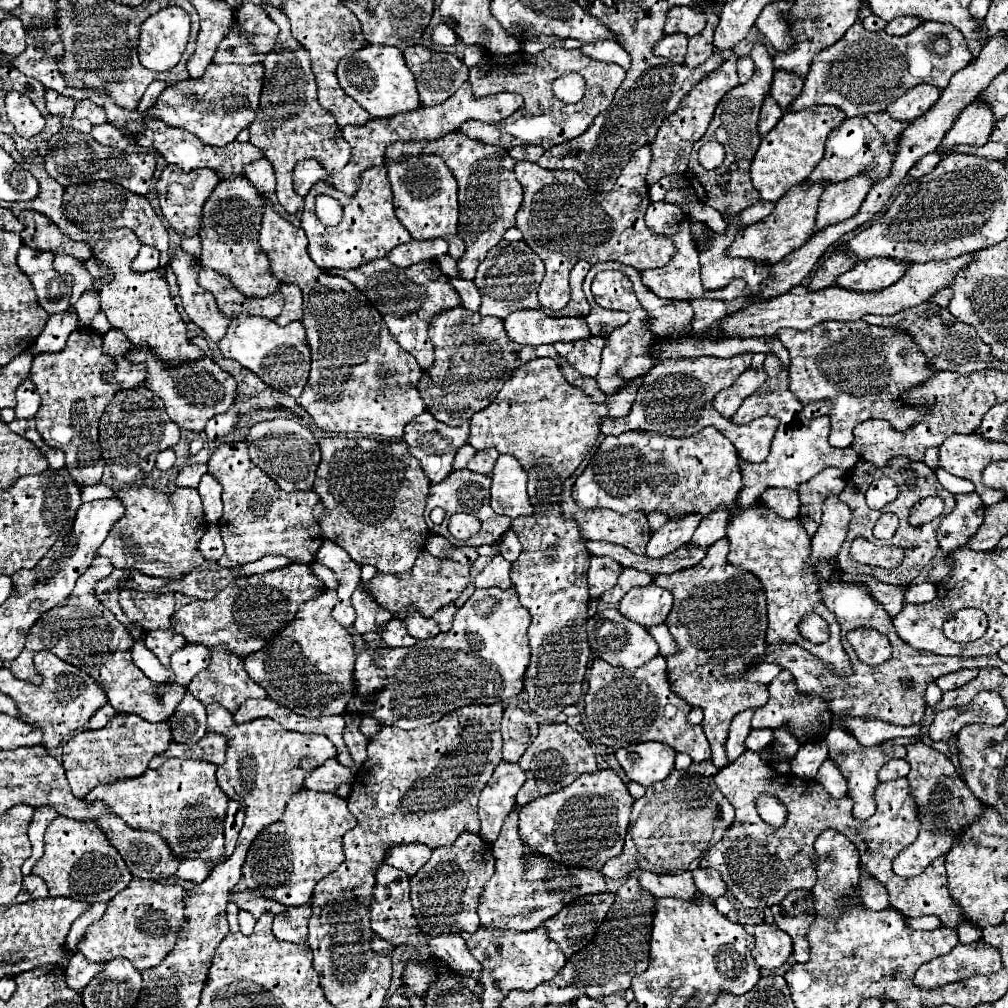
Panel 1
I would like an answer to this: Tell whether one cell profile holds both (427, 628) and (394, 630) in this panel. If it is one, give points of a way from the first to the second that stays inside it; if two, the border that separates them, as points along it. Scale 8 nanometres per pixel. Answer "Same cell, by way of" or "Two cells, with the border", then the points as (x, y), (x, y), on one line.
Two cells, with the border (402, 618), (402, 620), (405, 622), (405, 625), (407, 626), (408, 632), (413, 637), (416, 637), (418, 640)

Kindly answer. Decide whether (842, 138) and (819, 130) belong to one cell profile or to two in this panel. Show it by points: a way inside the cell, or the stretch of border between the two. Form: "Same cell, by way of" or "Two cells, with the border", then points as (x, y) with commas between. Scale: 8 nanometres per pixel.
Two cells, with the border (808, 182), (811, 173), (817, 168), (817, 165), (820, 165), (825, 156), (826, 142), (829, 135), (834, 130), (840, 128), (846, 118)

